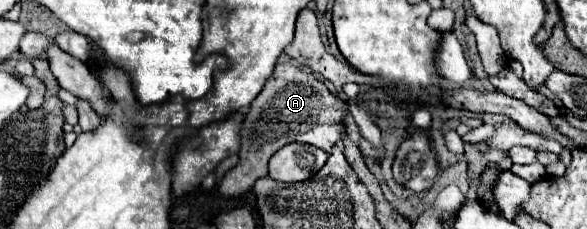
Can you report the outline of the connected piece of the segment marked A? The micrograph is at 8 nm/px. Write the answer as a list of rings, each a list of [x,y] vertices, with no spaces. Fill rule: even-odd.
[[[277,64],[273,74],[267,78],[259,96],[251,102],[243,124],[243,144],[239,150],[239,164],[231,168],[219,182],[219,192],[227,196],[241,196],[253,188],[253,184],[267,176],[269,158],[289,142],[307,142],[325,152],[343,134],[345,114],[337,106],[335,94],[329,92],[325,82],[313,72],[305,72],[293,64]]]

